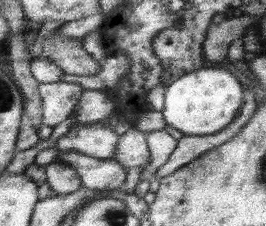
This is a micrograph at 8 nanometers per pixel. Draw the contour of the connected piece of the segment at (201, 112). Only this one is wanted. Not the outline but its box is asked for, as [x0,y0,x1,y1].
[166,67,246,135]

